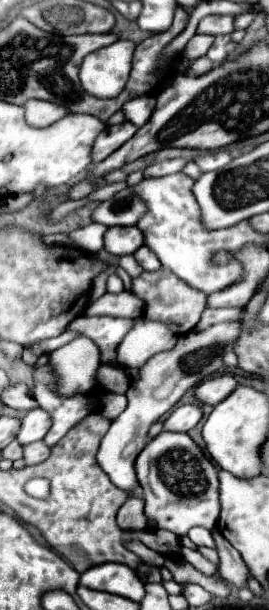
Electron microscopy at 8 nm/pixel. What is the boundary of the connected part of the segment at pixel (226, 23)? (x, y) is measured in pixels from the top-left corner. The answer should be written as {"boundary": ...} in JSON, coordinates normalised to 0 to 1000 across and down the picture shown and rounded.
{"boundary":[[[766,26],[743,33],[729,56],[855,56],[870,49],[870,30],[862,26]]]}

